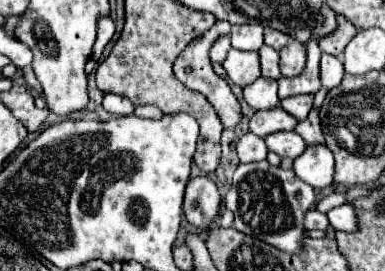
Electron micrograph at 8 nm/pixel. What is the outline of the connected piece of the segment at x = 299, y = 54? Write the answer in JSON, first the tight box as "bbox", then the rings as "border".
{"bbox":[280,41,306,77],"border":[[[290,41],[284,49],[280,49],[280,71],[282,77],[296,77],[304,71],[306,51],[300,41]]]}

